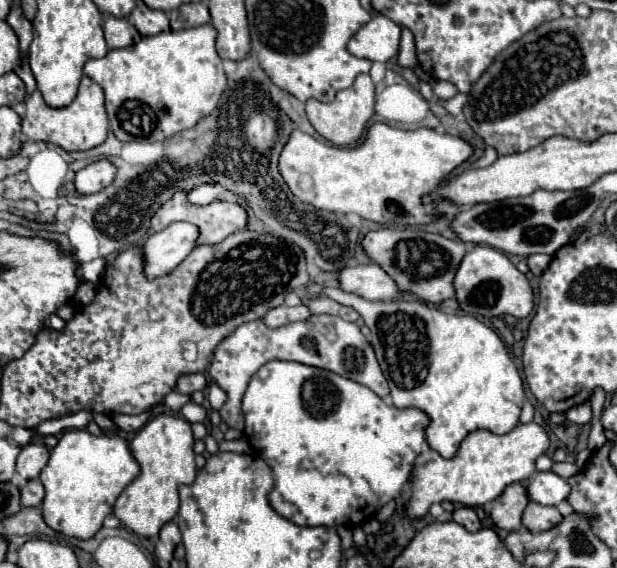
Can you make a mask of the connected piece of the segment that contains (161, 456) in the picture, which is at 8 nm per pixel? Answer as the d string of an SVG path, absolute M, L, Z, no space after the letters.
M159 413L153 415L135 435L135 439L131 441L131 451L133 457L139 461L141 465L141 473L135 481L131 481L125 491L119 495L115 507L113 507L113 515L119 517L131 531L135 531L137 535L143 537L155 537L159 533L159 529L167 523L173 521L179 513L179 487L181 485L191 485L195 481L197 475L197 467L195 467L195 453L193 453L193 431L191 431L191 423L185 417L175 417L175 415L167 415L167 413Z

